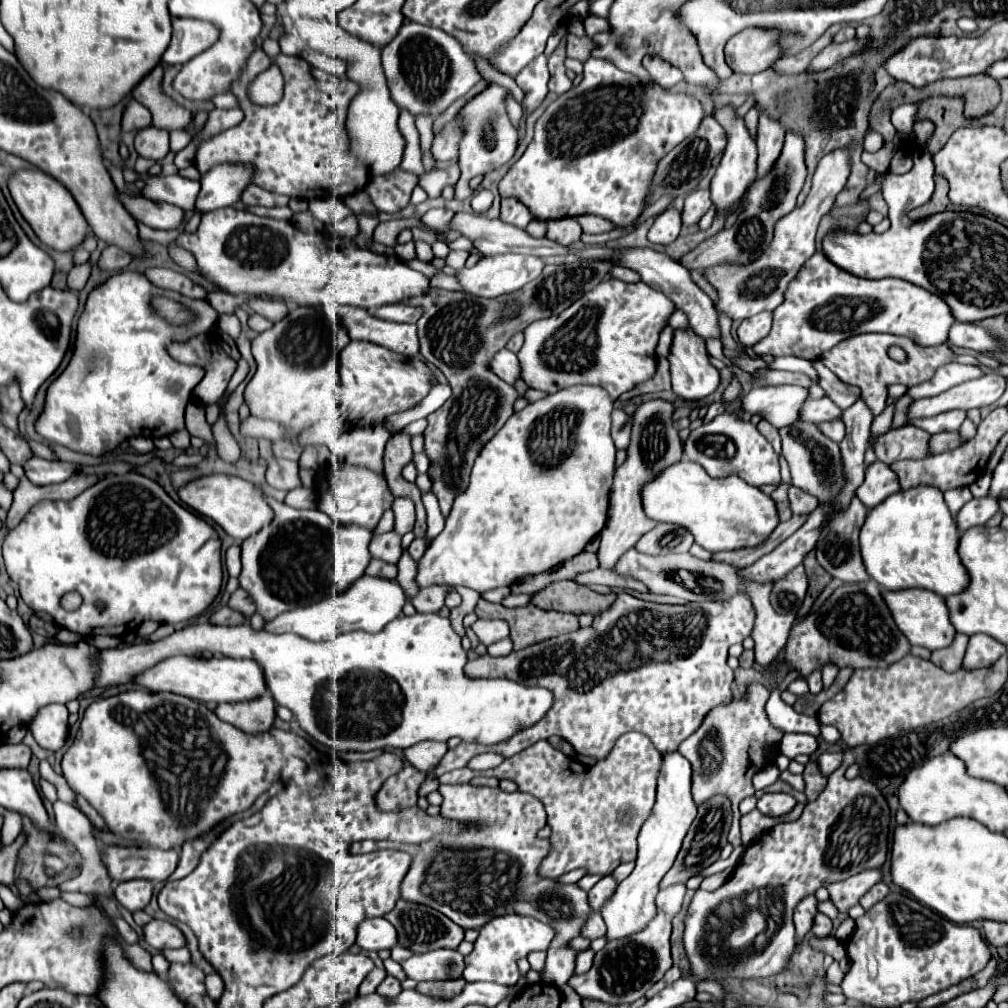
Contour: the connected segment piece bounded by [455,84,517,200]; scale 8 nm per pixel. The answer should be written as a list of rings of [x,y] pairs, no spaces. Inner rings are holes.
[[[491,84],[485,92],[469,100],[459,112],[463,116],[463,126],[465,126],[465,136],[459,146],[458,163],[461,176],[457,186],[455,186],[455,200],[465,200],[473,194],[469,190],[470,180],[479,174],[487,174],[491,170],[501,168],[515,154],[517,148],[517,128],[511,124],[503,98],[505,98],[505,88],[499,84]],[[491,162],[491,164],[489,164]]]

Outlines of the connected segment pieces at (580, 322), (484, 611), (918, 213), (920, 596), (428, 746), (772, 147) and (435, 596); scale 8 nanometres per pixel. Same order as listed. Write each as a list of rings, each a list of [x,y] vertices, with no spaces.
[[[609,278],[559,316],[537,320],[525,330],[525,344],[517,354],[521,380],[529,388],[547,394],[575,384],[595,384],[605,388],[611,400],[617,400],[623,392],[653,378],[659,334],[675,310],[665,294],[643,282],[627,284]]]
[[[479,600],[475,614],[479,618],[503,618],[511,628],[511,640],[517,650],[537,644],[541,640],[575,632],[579,628],[577,616],[555,610],[541,610],[533,604],[523,608],[503,608],[501,604],[491,604],[487,600]]]
[[[939,176],[935,180],[935,192],[931,196],[931,200],[915,210],[909,212],[909,218],[911,220],[919,220],[919,218],[925,218],[925,216],[931,216],[935,212],[943,212],[943,210],[953,210],[953,204],[949,202],[949,196],[947,196],[947,182]]]
[[[905,588],[905,590],[895,590],[895,592],[883,590],[883,600],[887,600],[887,608],[889,608],[897,628],[905,634],[905,638],[911,644],[925,646],[929,650],[945,648],[951,644],[951,640],[955,636],[955,628],[949,620],[949,610],[939,594],[923,590],[923,588]]]
[[[421,742],[421,744],[415,744],[411,748],[405,748],[403,758],[413,768],[417,768],[423,774],[427,774],[427,778],[433,778],[433,770],[439,766],[439,762],[445,756],[445,752],[447,752],[447,744]]]
[[[767,114],[759,116],[759,124],[757,124],[757,150],[759,150],[759,176],[767,174],[775,160],[781,154],[783,148],[783,138],[785,138],[785,128],[783,124],[779,124],[779,120],[771,120]]]
[[[433,586],[433,588],[423,588],[417,596],[411,598],[411,604],[415,606],[417,612],[423,614],[435,614],[443,608],[445,596],[451,592],[451,586]]]

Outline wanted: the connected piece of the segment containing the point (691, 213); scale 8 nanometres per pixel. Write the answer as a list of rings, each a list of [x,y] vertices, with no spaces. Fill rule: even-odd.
[[[695,190],[685,198],[685,208],[683,208],[683,224],[697,224],[699,218],[709,210],[711,198],[709,190]]]

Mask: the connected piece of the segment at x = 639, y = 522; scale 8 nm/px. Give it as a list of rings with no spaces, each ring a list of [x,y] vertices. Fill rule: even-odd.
[[[649,400],[641,404],[633,416],[633,434],[631,444],[627,448],[627,460],[623,466],[615,470],[615,482],[611,488],[611,506],[609,506],[609,520],[601,532],[601,548],[597,552],[599,568],[613,570],[619,558],[631,550],[639,538],[649,532],[655,522],[649,520],[643,512],[641,504],[641,488],[653,480],[661,470],[675,464],[683,456],[683,444],[679,440],[679,432],[673,428],[673,404],[665,400]]]

